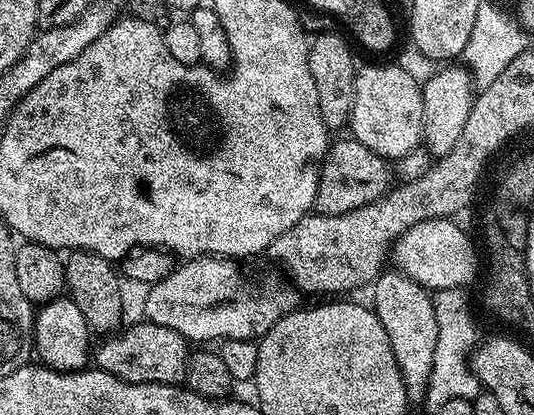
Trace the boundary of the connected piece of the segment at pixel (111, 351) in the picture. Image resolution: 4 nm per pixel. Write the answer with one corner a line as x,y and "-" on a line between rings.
142,320
141,325
133,325
122,328
120,331
114,332
112,335
106,336
101,346
95,349
95,365
96,368
107,371
111,375
115,375
124,381
131,383
143,383
144,381
158,381
164,385
172,385
180,382
186,376
187,362
187,342
183,335
179,335
179,331
171,331
171,327
159,327
155,323

